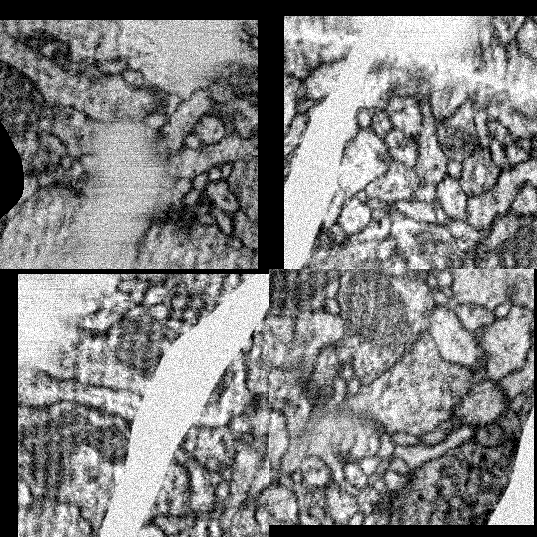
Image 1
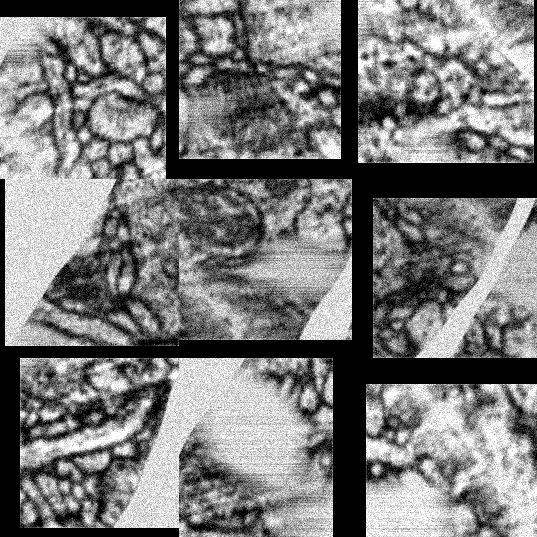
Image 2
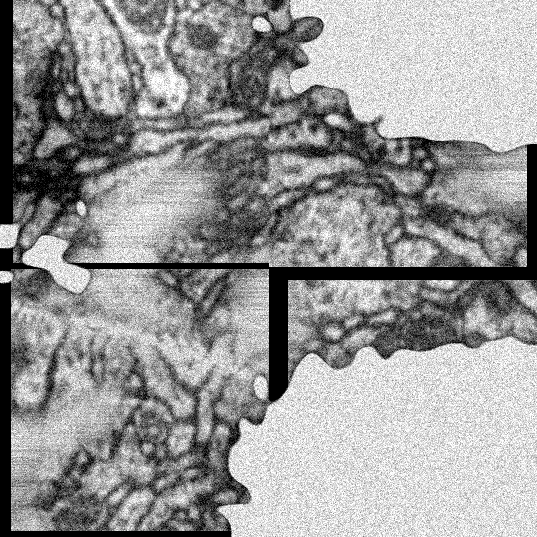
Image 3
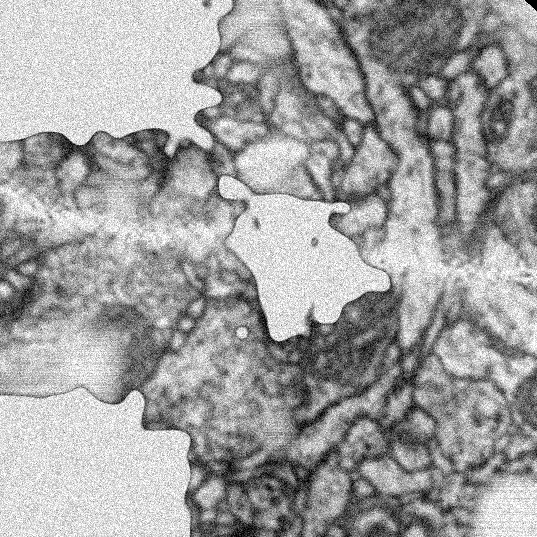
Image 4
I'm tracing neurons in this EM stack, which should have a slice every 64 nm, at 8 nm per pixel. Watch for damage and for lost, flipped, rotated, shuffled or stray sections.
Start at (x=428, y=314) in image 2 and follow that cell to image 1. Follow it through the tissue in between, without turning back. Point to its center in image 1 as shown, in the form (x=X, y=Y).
(x=506, y=340)

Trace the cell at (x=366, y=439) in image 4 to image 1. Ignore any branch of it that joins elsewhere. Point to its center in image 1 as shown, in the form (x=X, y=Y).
(x=209, y=130)

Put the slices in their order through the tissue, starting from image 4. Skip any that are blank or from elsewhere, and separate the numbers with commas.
4, 3, 2, 1

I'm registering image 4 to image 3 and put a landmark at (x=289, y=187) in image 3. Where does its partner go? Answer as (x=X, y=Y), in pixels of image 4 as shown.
(x=295, y=398)

